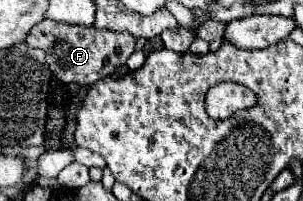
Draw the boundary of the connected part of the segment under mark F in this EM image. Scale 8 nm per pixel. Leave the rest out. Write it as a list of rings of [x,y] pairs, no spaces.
[[[43,19],[37,23],[29,33],[25,43],[29,47],[43,49],[45,63],[49,65],[49,71],[53,77],[61,83],[79,83],[79,85],[93,85],[97,79],[111,75],[117,67],[125,65],[127,57],[135,51],[137,39],[131,33],[117,33],[117,31],[107,31],[107,29],[95,29],[95,27],[85,27],[85,25],[65,25],[57,21]]]

